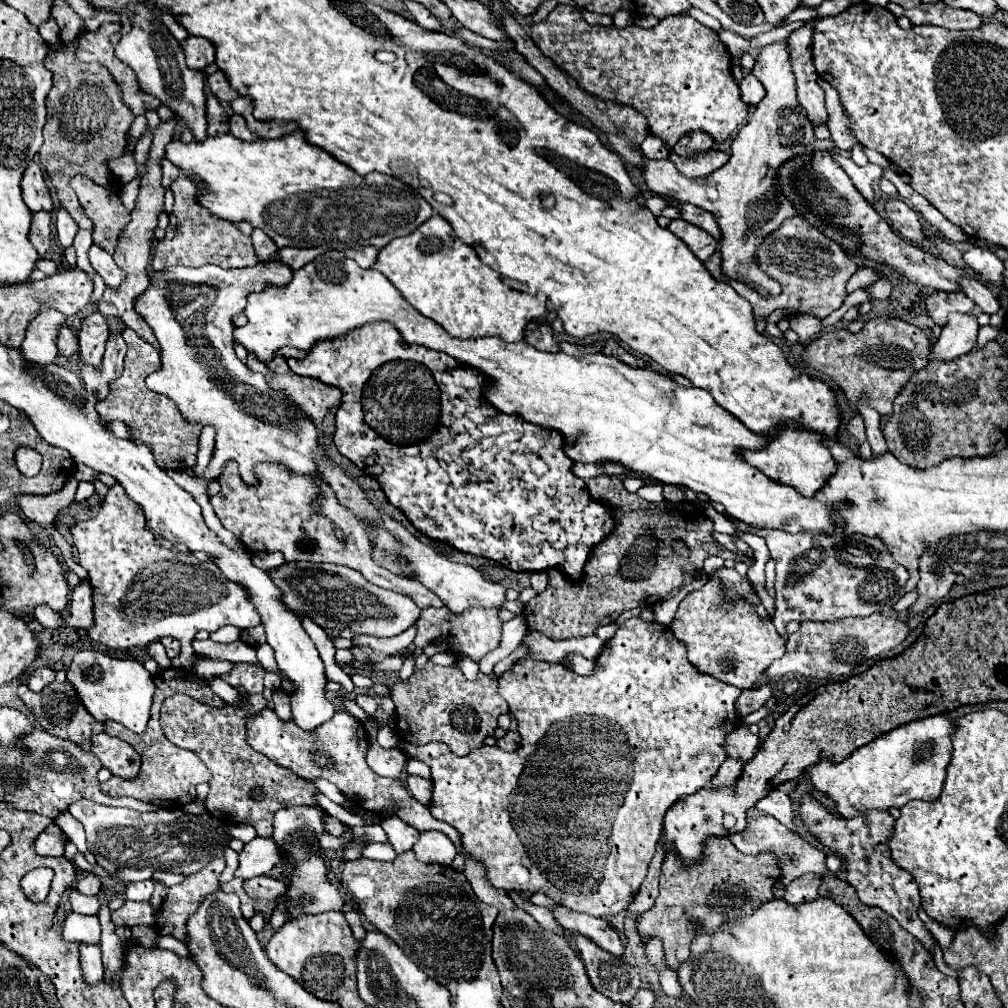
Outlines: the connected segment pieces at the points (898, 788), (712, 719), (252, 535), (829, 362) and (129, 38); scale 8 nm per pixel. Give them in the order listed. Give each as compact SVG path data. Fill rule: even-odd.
M932 716L898 726L896 730L890 730L888 734L882 734L870 744L854 750L840 764L820 762L812 766L808 770L810 784L814 790L830 796L836 812L846 820L864 816L868 810L902 808L914 798L932 802L940 796L946 778L946 766L952 752L950 734L952 720L946 716Z
M630 618L622 622L614 638L604 642L604 650L596 658L596 668L590 676L574 676L562 664L554 664L554 662L518 660L498 678L498 682L500 682L500 688L498 688L500 696L508 702L510 712L518 720L518 728L522 736L522 744L518 750L504 752L498 746L494 748L480 746L472 750L468 756L456 756L450 752L450 748L444 742L430 742L424 746L414 746L410 742L400 744L408 758L422 760L432 770L432 800L428 806L432 816L460 830L464 838L464 848L468 850L468 854L484 862L488 870L488 880L496 888L530 892L530 894L540 892L552 898L556 904L564 904L570 910L584 912L598 918L614 916L626 910L648 872L648 864L656 852L656 842L660 838L662 820L668 806L672 806L676 798L708 786L712 780L712 774L716 774L720 764L728 758L724 750L724 740L726 740L726 734L734 732L740 724L740 716L734 708L734 702L742 690L736 690L736 686L724 684L718 678L712 678L708 674L698 674L688 660L684 642L680 642L668 626L658 622L644 622L640 618Z
M228 462L226 470L220 476L222 490L210 498L210 504L216 516L220 518L222 526L234 532L248 552L280 550L286 556L286 562L330 562L338 566L348 566L352 570L358 570L366 580L370 580L380 588L388 588L410 596L422 610L430 606L434 608L446 606L436 594L424 590L424 586L420 586L416 580L396 576L372 562L370 556L372 546L364 526L360 526L356 518L352 518L352 512L344 510L344 506L336 502L336 496L332 494L330 486L328 490L324 490L324 514L312 514L312 510L308 510L308 498L312 498L312 486L308 486L304 478L288 478L288 474L284 474L284 470L276 470L276 466L260 466L260 480L262 484L258 488L248 486L240 478L236 462ZM332 522L336 522L336 526L344 530L348 538L344 546L336 542L336 536L332 534Z
M890 316L870 318L864 328L856 334L850 330L834 330L816 340L812 340L802 358L808 366L824 372L830 380L846 392L850 402L858 402L858 396L866 392L870 396L870 406L880 414L892 412L892 402L900 392L900 386L920 368L926 366L930 356L930 340L926 334L900 320Z
M140 2L134 8L134 16L130 18L130 32L120 38L120 42L114 46L114 54L128 64L140 82L140 88L156 98L162 100L174 114L178 114L186 126L194 132L194 138L206 138L206 118L204 118L204 78L200 72L190 70L184 62L184 50L180 42L170 34L170 30L158 20L156 16L158 8L150 2ZM190 90L196 90L198 94L190 94Z

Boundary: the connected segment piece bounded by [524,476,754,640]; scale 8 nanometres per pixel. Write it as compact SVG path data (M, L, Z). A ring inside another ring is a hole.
M596 476L596 478L590 478L588 480L588 488L590 488L590 494L598 500L606 500L610 506L612 506L612 512L614 512L614 518L616 518L616 528L614 532L604 538L598 546L594 546L588 562L586 562L586 568L584 568L584 580L580 580L578 584L566 580L556 568L550 568L546 570L548 572L548 588L540 594L536 594L528 604L526 604L526 610L524 610L524 616L526 616L526 624L530 630L538 630L542 632L544 636L552 638L552 640L566 640L566 638L584 638L584 636L590 636L596 632L596 628L600 626L606 626L610 622L614 622L622 612L626 610L632 610L632 608L638 608L638 606L652 606L654 602L660 602L664 600L674 588L680 588L688 578L692 578L696 572L702 570L702 564L708 556L722 556L724 560L726 558L732 558L732 560L740 560L740 562L746 562L748 566L752 566L752 558L748 558L746 554L742 556L736 556L734 552L726 550L724 546L720 546L712 534L714 534L714 522L702 512L702 506L700 504L660 504L656 506L654 504L654 510L644 510L644 514L636 514L636 512L630 512L630 510L624 510L618 506L618 502L630 502L632 494L624 490L622 482L614 480L612 476ZM674 540L682 540L690 554L688 556L680 556L672 550L672 542Z

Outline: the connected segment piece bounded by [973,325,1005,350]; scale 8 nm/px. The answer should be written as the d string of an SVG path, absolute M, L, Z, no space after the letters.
M986 325L979 328L976 344L973 349L978 350L986 346L988 341L996 338L1000 333L1003 332L1005 326L993 327Z

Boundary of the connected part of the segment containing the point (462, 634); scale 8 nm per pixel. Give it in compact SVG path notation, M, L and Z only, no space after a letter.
M470 608L464 610L462 614L450 614L450 610L424 610L416 622L418 626L418 634L414 644L418 648L428 646L430 642L444 642L448 640L448 644L452 644L456 654L462 656L470 656L472 660L480 662L480 658L484 654L488 654L490 650L494 650L500 644L500 634L502 634L502 622L498 618L498 610L494 608Z

